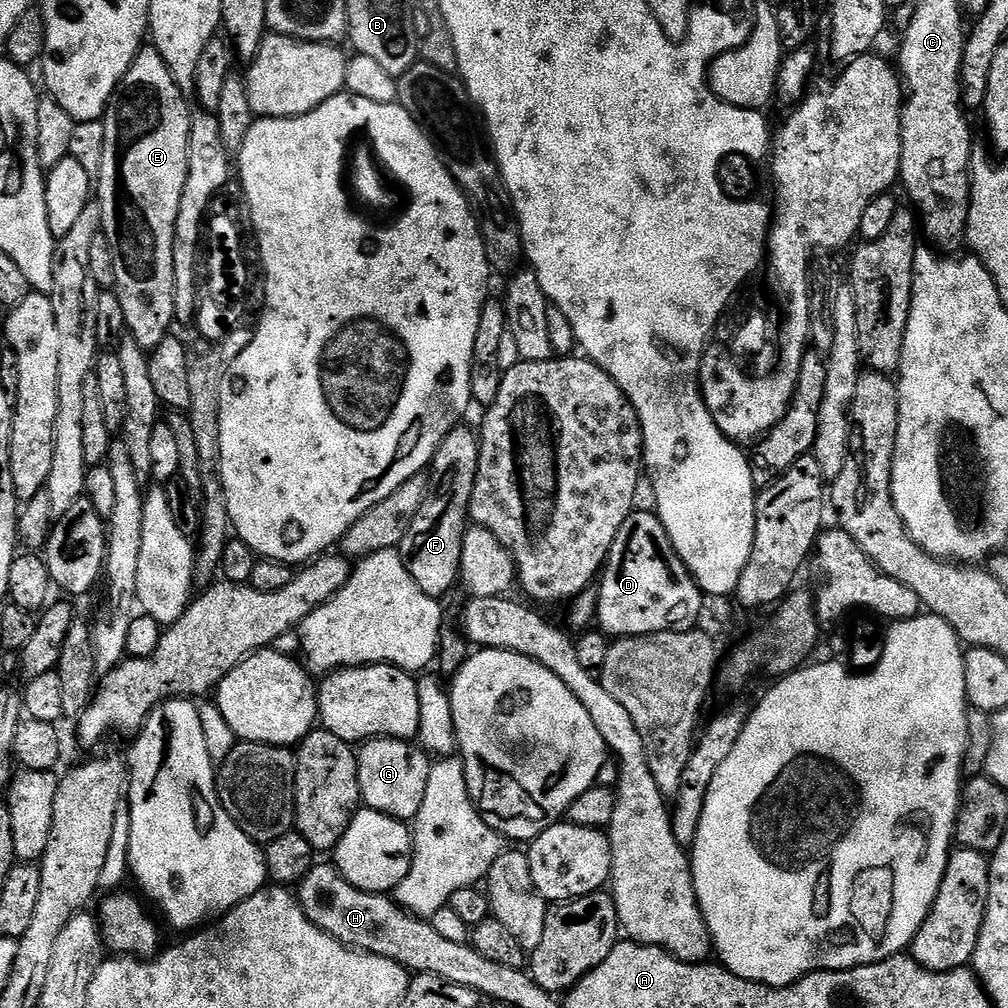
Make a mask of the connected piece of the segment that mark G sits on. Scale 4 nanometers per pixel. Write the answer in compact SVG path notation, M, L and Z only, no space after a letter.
M368 738L363 741L364 745L358 748L356 765L360 767L358 770L358 778L360 779L360 799L367 807L381 812L387 816L392 816L395 820L403 820L405 822L415 821L418 810L422 810L422 798L426 798L426 782L430 779L430 770L433 766L433 761L430 759L429 753L424 748L417 746L415 743L406 740L394 740L391 738Z

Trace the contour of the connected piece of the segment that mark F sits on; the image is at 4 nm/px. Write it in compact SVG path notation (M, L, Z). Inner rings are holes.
M456 425L438 446L427 473L428 493L422 498L420 509L414 514L414 522L410 522L410 530L406 530L398 549L410 578L418 582L418 590L437 598L444 598L452 587L457 587L462 542L470 527L468 503L480 461L480 442L475 431L465 426Z

